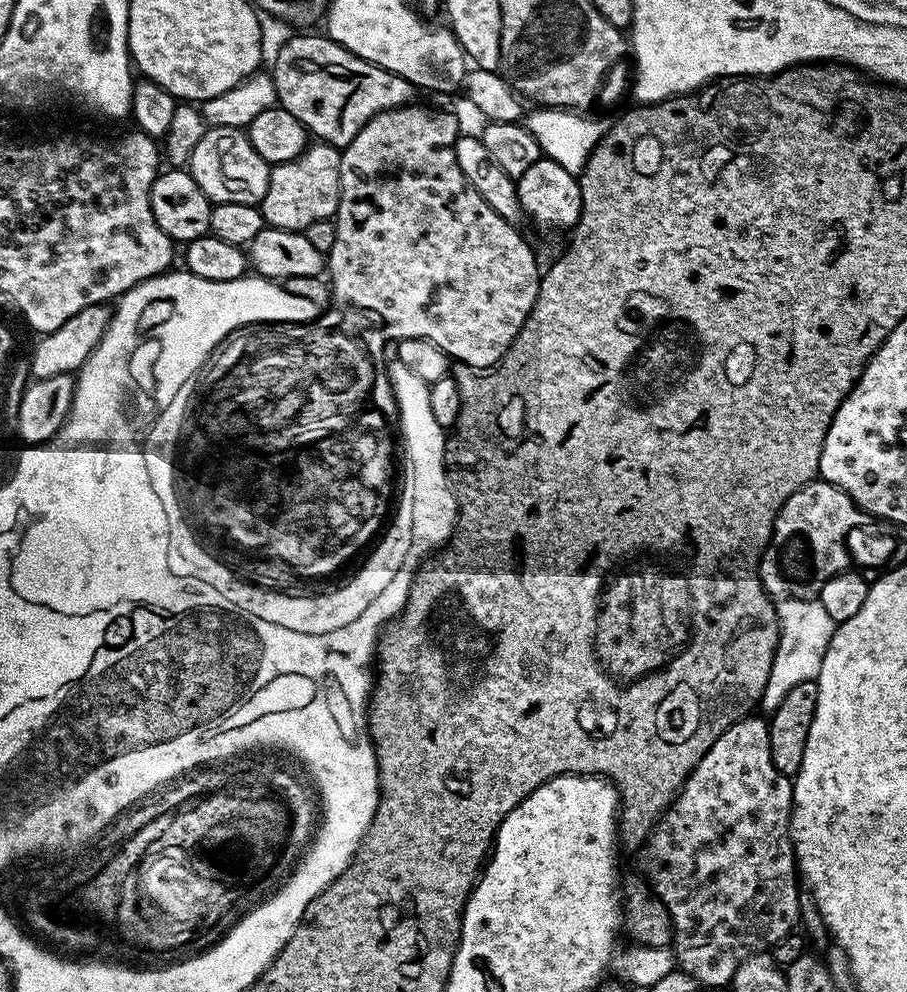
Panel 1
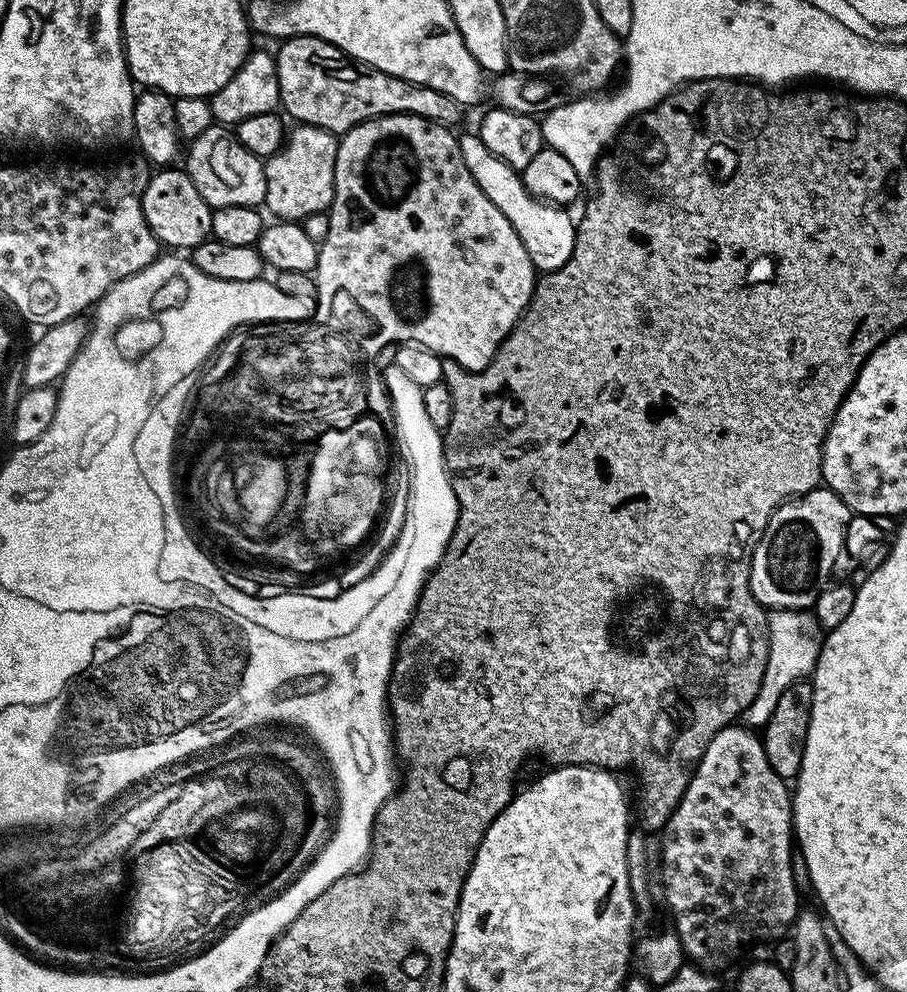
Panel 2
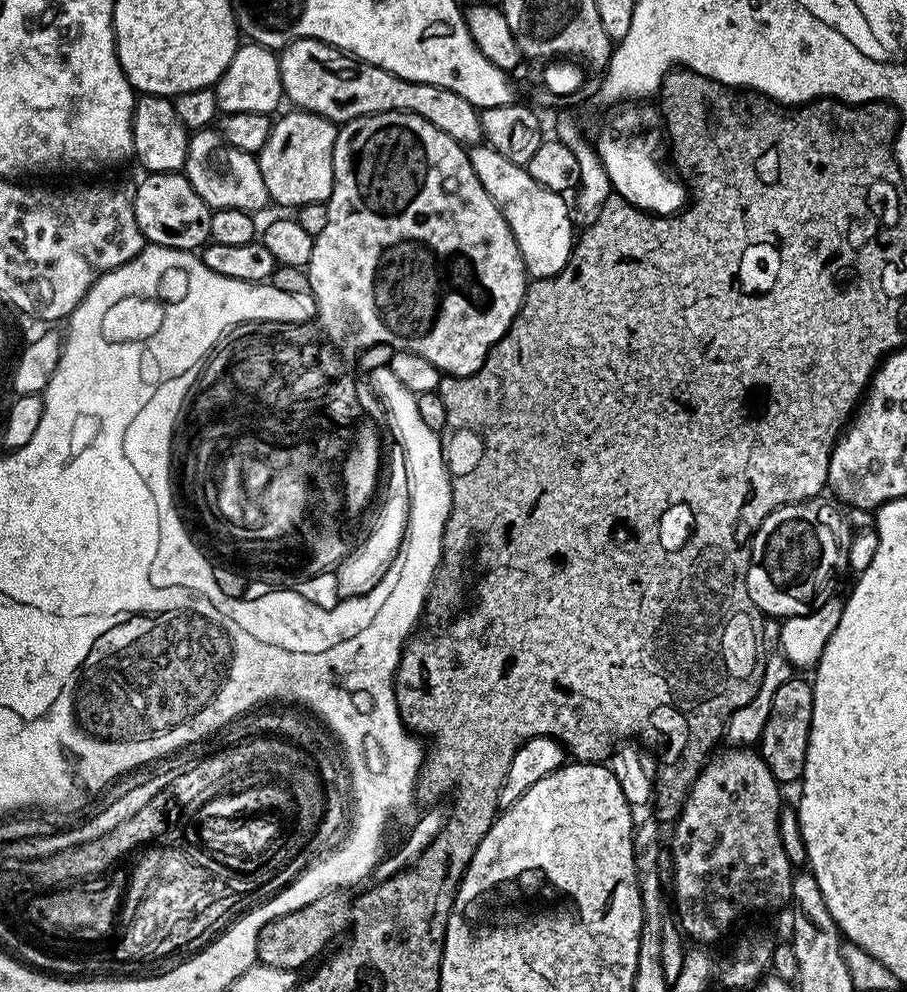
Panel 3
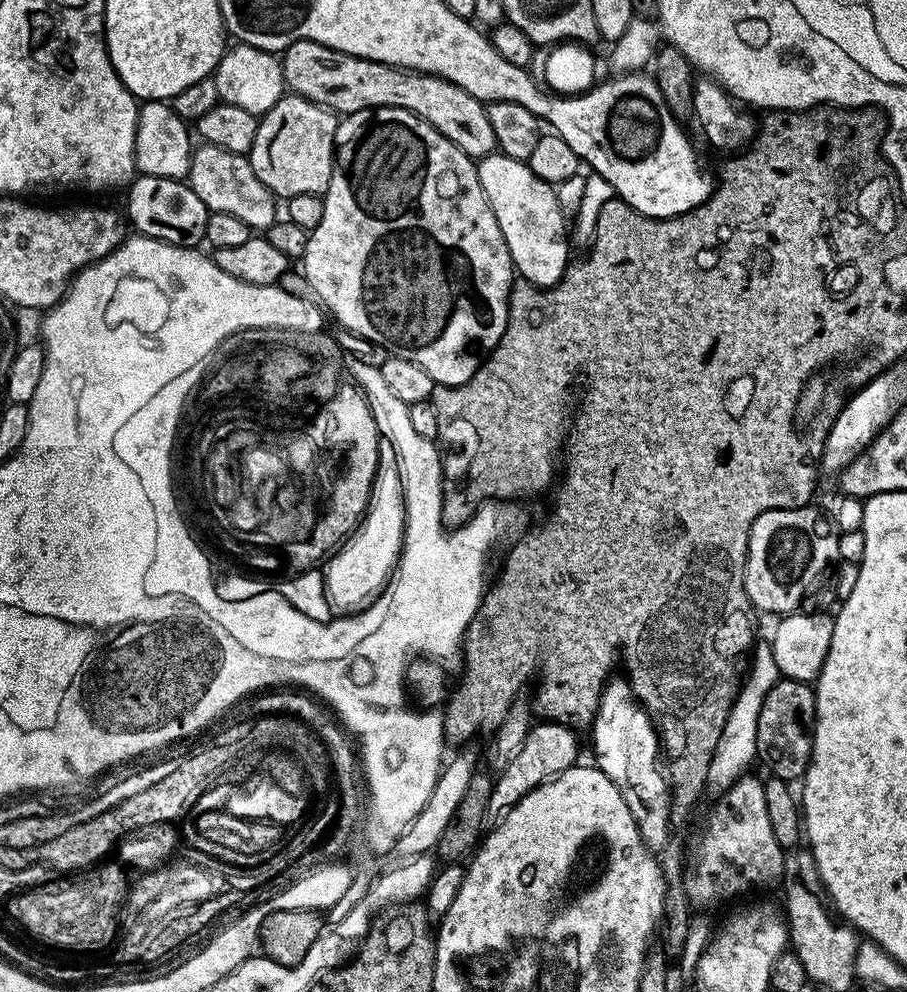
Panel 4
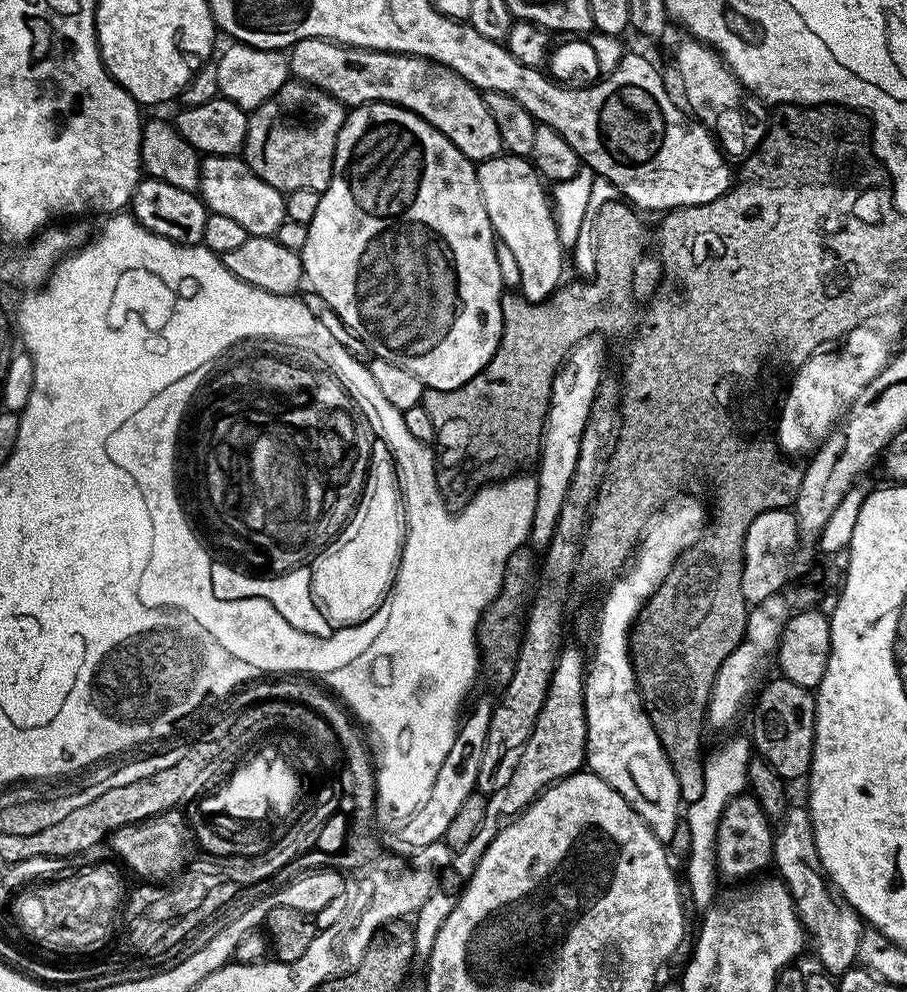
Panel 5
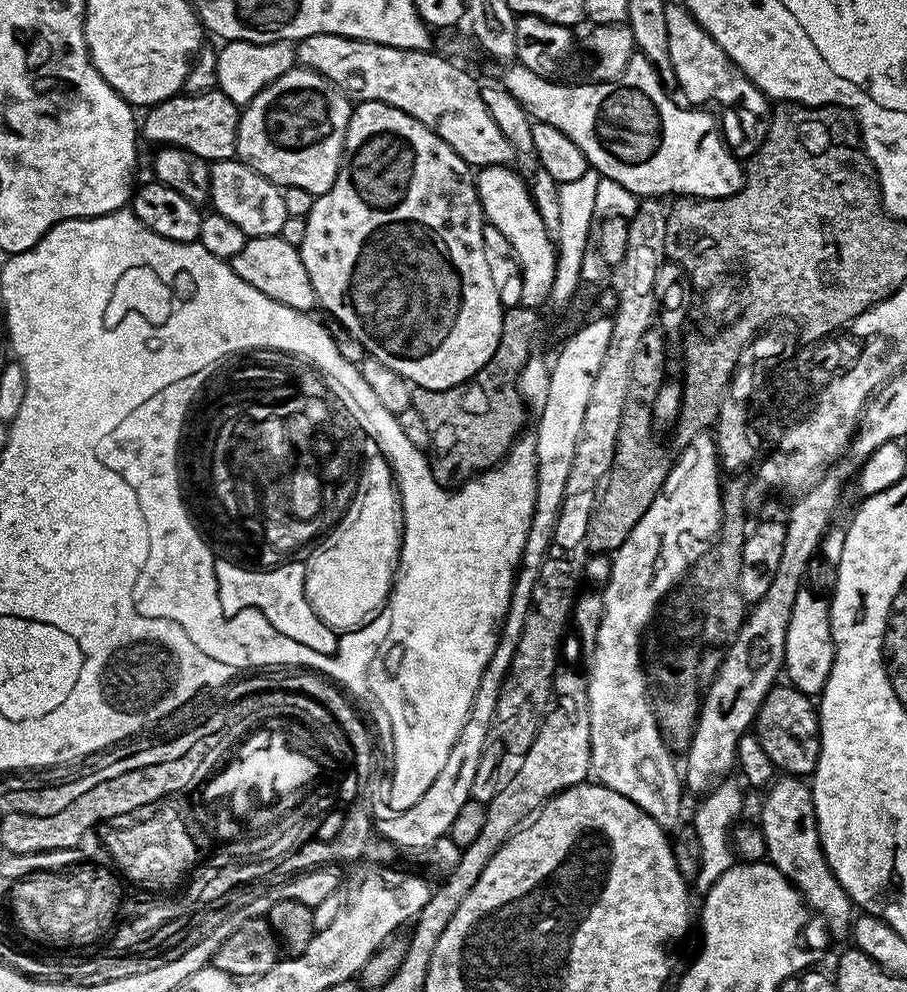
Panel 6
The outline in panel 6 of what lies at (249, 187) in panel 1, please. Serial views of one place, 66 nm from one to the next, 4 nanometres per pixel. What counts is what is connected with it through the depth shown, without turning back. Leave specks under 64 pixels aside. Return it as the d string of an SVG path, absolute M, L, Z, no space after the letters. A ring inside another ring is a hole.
M214 160L210 164L211 207L222 218L230 218L250 238L254 236L278 236L282 222L286 222L288 211L284 194L279 184L271 184L243 160Z

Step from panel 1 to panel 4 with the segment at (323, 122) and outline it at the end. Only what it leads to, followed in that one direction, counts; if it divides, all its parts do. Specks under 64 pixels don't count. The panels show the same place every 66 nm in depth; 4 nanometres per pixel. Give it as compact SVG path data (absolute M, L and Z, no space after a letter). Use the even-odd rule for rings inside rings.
M299 40L284 49L282 63L285 85L295 95L305 96L330 112L347 114L367 108L401 108L422 117L468 156L479 158L497 151L487 107L478 98L466 94L462 86L454 86L454 82L351 56L309 40Z

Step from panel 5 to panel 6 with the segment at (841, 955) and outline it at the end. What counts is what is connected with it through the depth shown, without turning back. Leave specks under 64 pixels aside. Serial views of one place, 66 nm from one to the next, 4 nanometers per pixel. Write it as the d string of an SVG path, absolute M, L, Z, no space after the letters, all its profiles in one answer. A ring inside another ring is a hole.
M785 775L777 779L763 796L764 805L760 808L758 827L764 835L767 863L773 864L787 880L792 881L808 907L828 927L829 937L847 937L853 927L854 905L824 856L811 787L803 779Z

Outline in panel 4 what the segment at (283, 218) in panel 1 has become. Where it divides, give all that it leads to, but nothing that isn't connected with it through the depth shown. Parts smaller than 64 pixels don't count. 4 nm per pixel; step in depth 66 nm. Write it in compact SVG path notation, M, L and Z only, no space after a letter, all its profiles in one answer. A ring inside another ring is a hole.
M285 94L259 121L250 159L254 174L258 174L272 195L287 198L294 194L319 196L327 192L336 151L337 113L305 96Z

